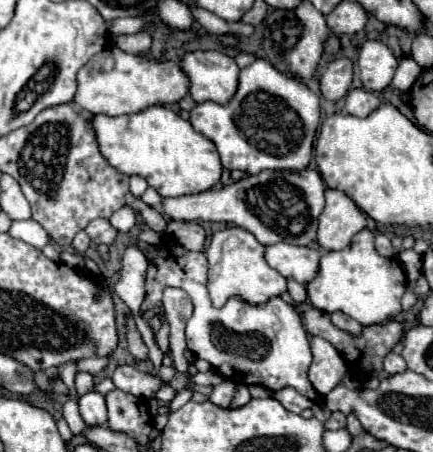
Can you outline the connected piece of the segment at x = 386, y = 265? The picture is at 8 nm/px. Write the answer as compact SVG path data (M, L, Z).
M361 229L353 235L349 247L341 251L329 251L319 261L319 275L307 285L307 295L313 307L333 313L343 311L361 325L383 323L399 315L401 297L407 289L407 277L395 259L383 259L373 245L373 233Z

